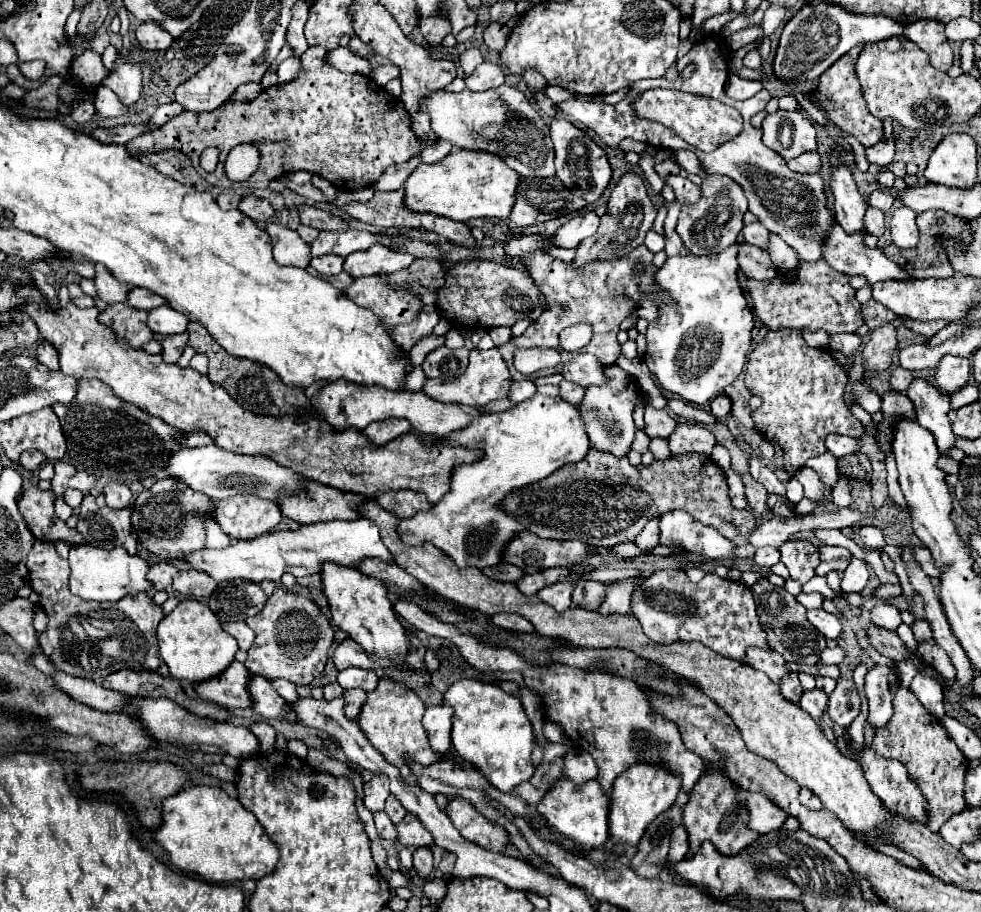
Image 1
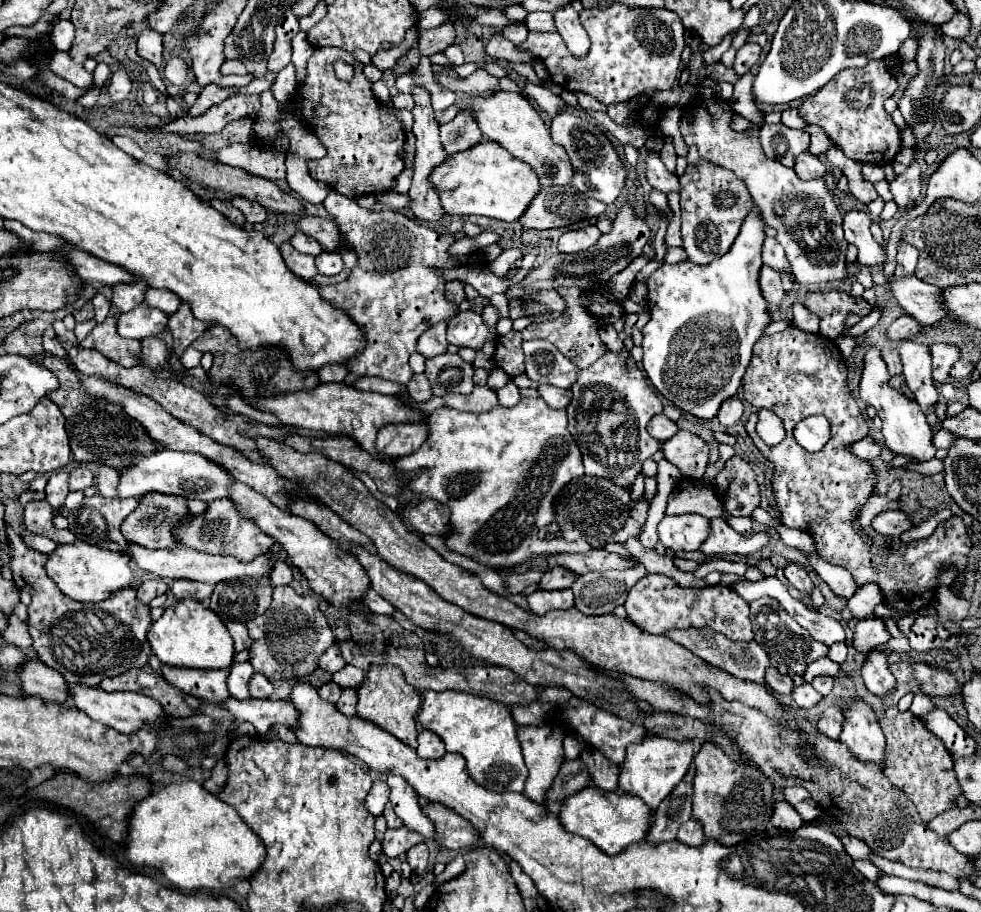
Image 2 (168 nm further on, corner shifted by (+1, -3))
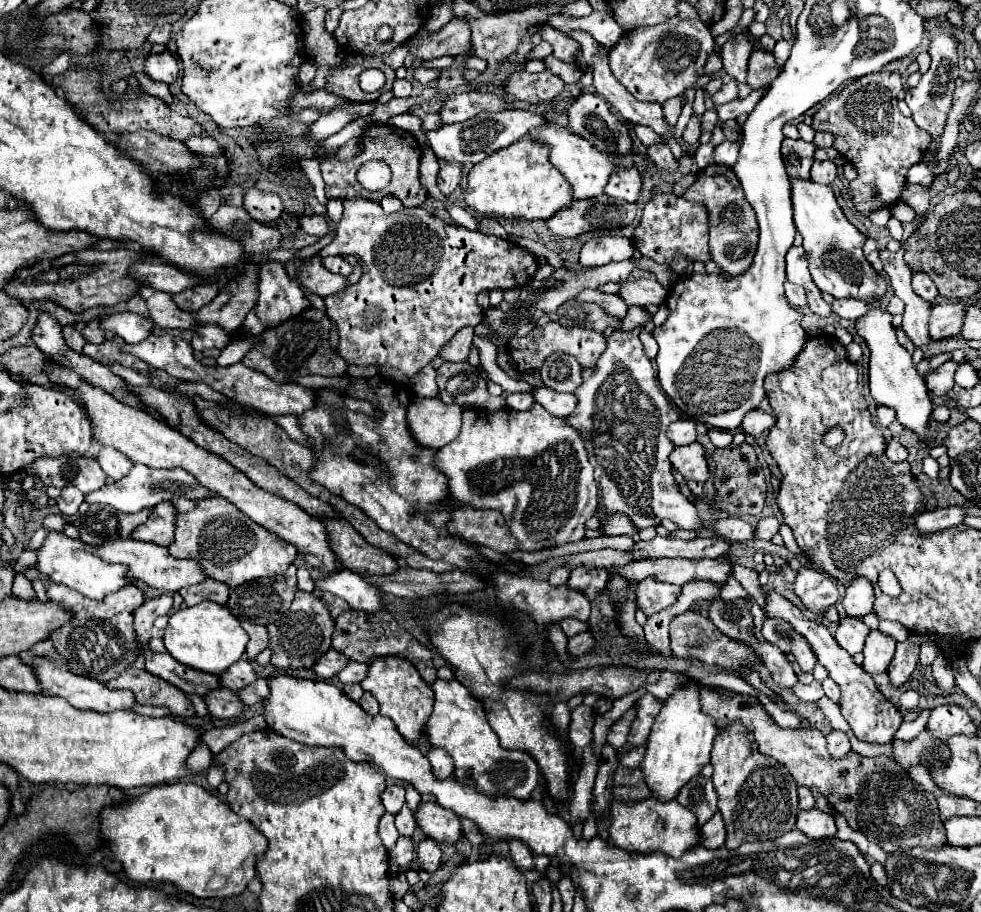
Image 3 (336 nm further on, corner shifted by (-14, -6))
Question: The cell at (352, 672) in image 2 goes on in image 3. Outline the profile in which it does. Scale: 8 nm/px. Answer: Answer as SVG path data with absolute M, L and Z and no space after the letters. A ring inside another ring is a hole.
M348 661L346 667L340 671L340 675L336 675L336 677L340 683L360 683L366 677L366 671L368 671L366 663Z

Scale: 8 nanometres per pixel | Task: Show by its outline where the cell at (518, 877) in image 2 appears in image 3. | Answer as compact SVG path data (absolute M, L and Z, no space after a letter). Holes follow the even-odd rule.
M508 839L510 854L512 859L520 866L533 866L533 856L531 850L524 845L520 840Z

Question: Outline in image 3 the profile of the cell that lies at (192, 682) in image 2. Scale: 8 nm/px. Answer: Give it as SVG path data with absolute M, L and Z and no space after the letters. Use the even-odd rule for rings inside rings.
M146 651L146 671L164 679L166 683L178 687L180 691L184 691L186 695L200 695L204 697L208 691L218 689L220 681L214 675L208 675L204 671L196 671L190 667L180 665L176 659L172 659L172 655L168 653L154 653L154 651Z

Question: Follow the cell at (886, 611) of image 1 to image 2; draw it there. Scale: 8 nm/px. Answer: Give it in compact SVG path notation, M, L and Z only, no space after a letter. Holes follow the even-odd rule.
M863 618L855 626L855 636L853 636L853 646L861 652L873 646L887 644L891 634L885 628L885 622L881 618Z

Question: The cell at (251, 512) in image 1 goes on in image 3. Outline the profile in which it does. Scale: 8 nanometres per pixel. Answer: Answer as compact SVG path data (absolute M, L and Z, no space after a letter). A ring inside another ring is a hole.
M208 497L196 501L196 509L176 515L176 539L168 551L178 559L194 559L204 573L216 581L236 589L258 577L276 577L296 561L298 551L284 539L268 533L262 525L248 521L236 505L224 497Z

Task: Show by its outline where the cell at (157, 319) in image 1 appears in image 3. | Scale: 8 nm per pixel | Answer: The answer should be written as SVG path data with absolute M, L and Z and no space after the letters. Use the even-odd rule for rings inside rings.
M122 311L122 313L114 313L114 315L102 313L98 317L98 321L100 321L100 327L104 327L104 331L112 331L126 343L144 341L154 327L154 323L148 317L140 317L132 311Z

